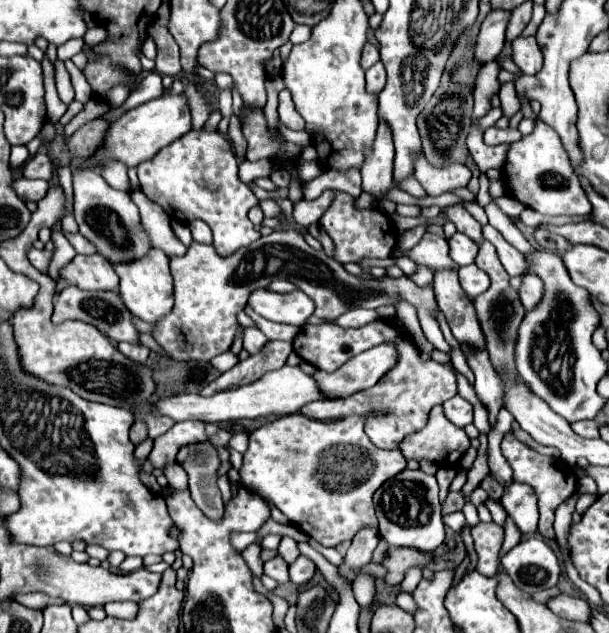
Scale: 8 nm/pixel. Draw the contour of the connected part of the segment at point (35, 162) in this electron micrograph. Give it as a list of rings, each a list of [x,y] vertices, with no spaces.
[[[42,151],[42,153],[36,153],[34,157],[30,157],[24,165],[22,165],[22,175],[26,179],[50,179],[52,177],[52,163],[48,159],[48,155]]]

